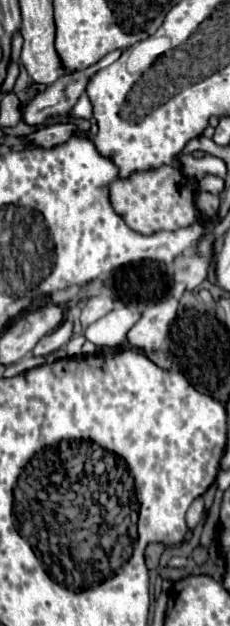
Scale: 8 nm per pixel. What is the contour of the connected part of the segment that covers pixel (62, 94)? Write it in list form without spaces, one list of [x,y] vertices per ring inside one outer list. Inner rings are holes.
[[[115,49],[101,57],[97,63],[93,63],[87,69],[67,73],[55,81],[55,85],[49,85],[45,91],[41,91],[25,109],[23,109],[23,119],[29,125],[41,125],[47,117],[53,115],[63,115],[67,113],[79,99],[79,95],[85,91],[89,79],[103,67],[109,67],[121,57],[121,49]]]

